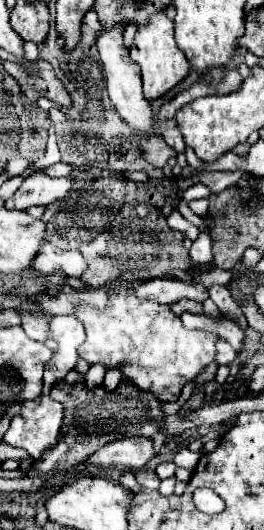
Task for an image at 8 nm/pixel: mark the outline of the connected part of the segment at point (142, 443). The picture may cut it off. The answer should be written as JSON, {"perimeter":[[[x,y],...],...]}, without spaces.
{"perimeter":[[[123,438],[117,442],[109,442],[109,446],[103,446],[101,450],[97,450],[91,456],[91,460],[99,466],[117,466],[121,470],[139,470],[153,456],[155,456],[155,452],[153,452],[151,438]]]}

